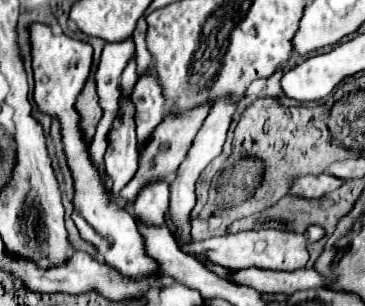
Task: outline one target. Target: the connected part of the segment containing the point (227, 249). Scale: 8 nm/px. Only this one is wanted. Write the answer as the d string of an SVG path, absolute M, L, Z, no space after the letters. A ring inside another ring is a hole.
M262 228L262 230L246 230L238 234L224 234L210 240L202 240L194 244L194 254L206 254L214 264L222 264L226 268L264 268L264 270L298 270L308 262L306 236L300 232L280 232L278 228Z

